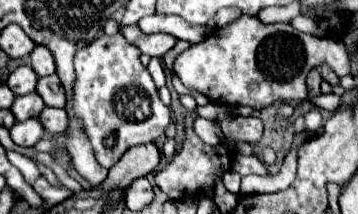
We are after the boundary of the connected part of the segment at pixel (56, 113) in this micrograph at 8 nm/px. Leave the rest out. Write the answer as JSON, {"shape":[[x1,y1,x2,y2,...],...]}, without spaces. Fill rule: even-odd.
{"shape":[[45,107,39,115,39,121,43,123,47,133,63,133,69,127,69,117,65,109,57,107]]}

